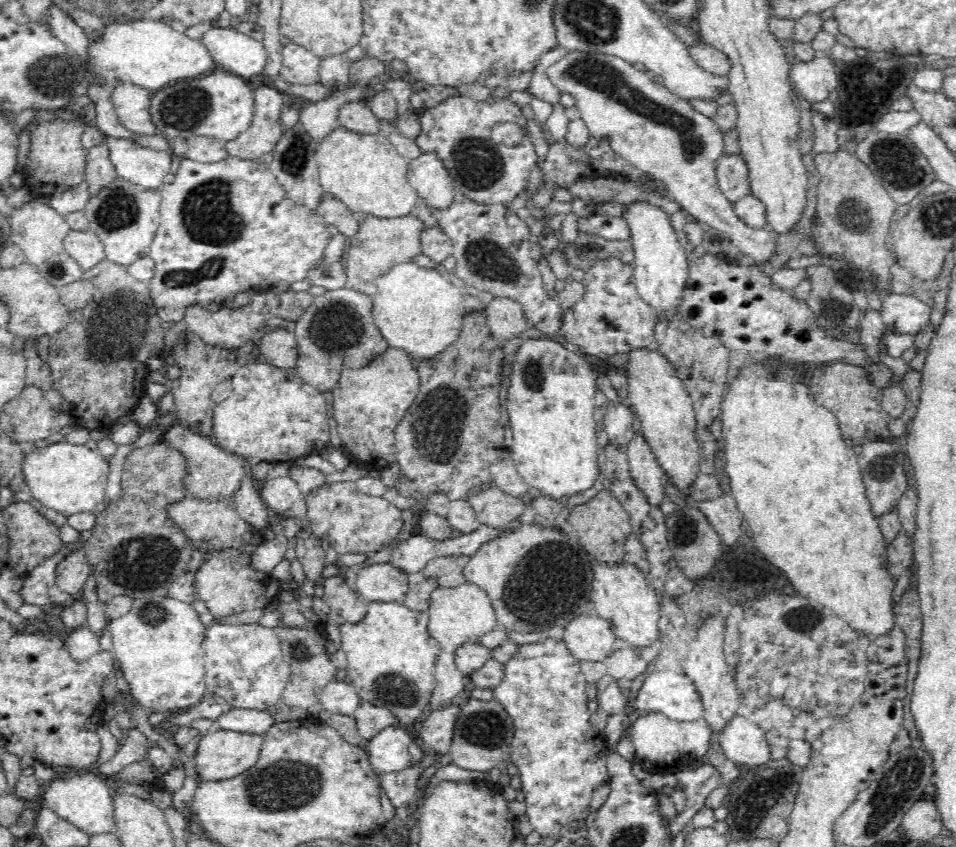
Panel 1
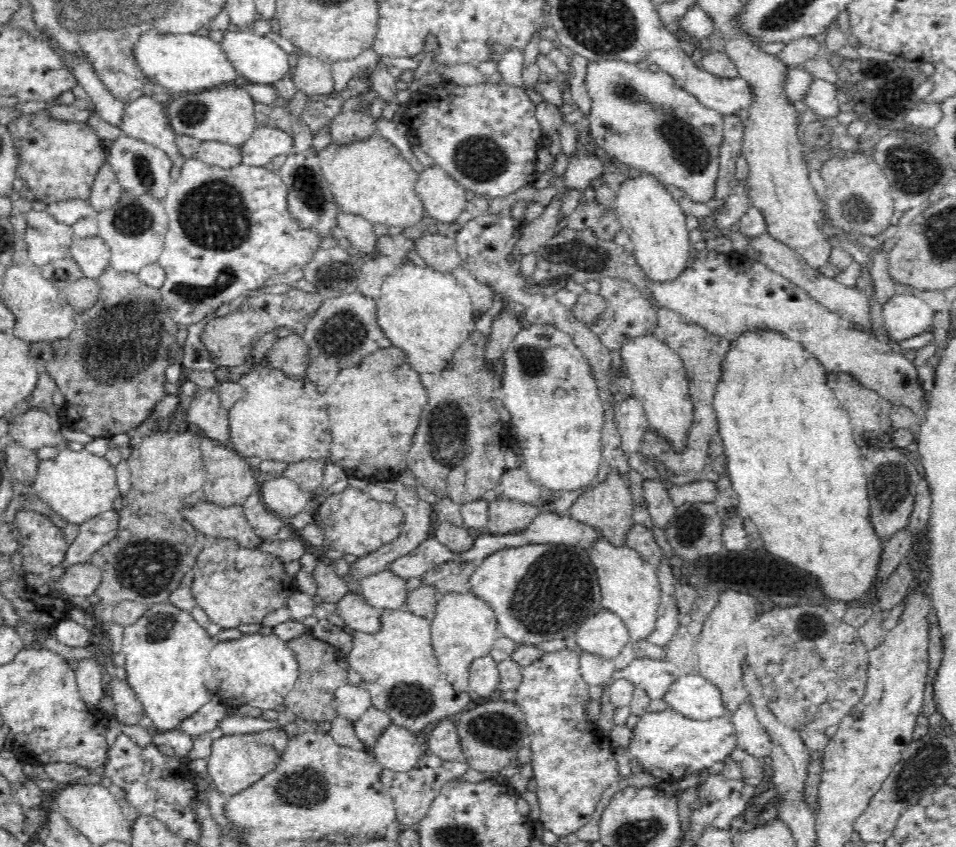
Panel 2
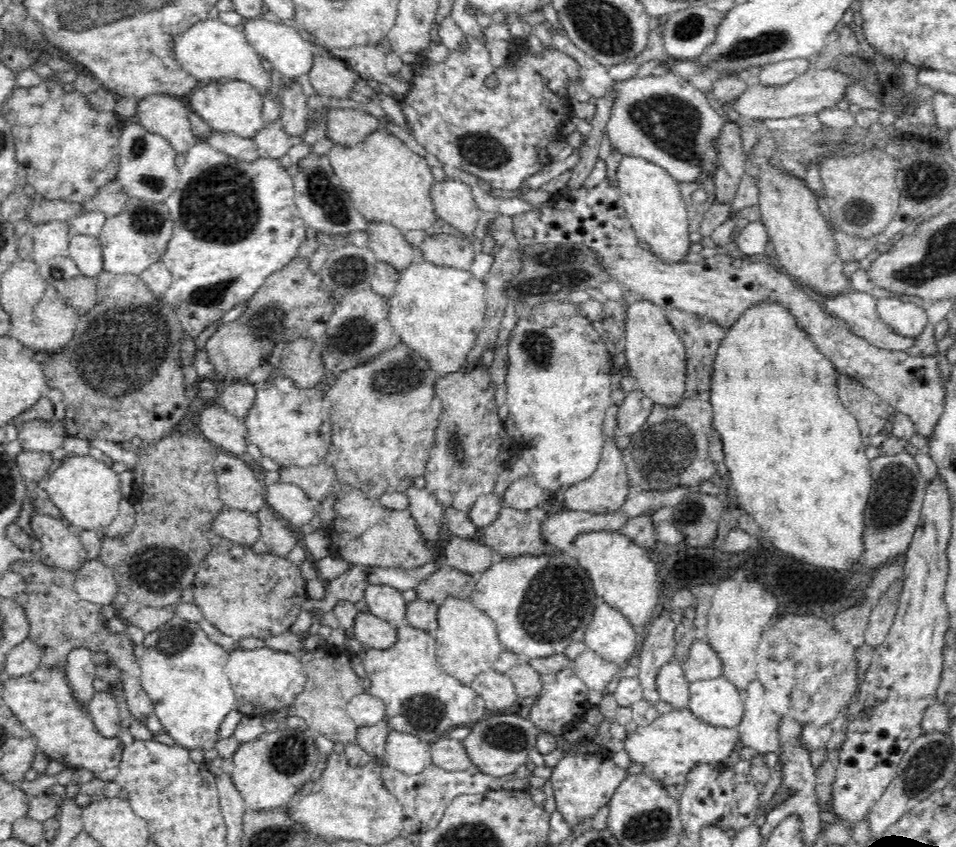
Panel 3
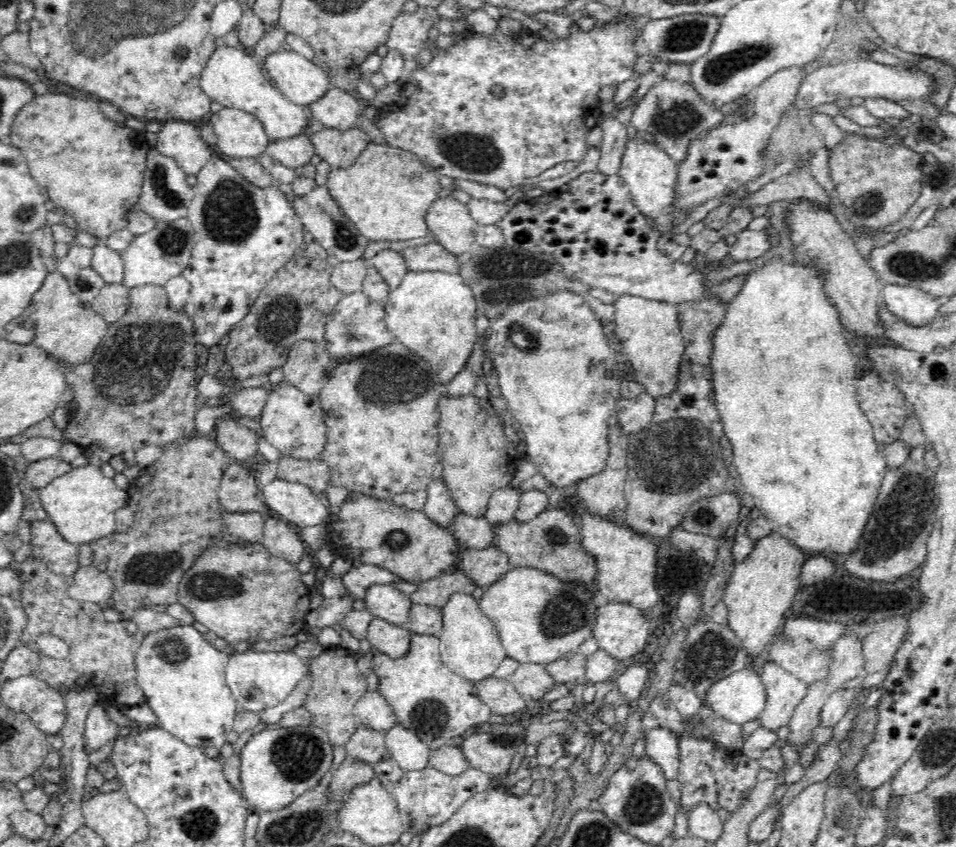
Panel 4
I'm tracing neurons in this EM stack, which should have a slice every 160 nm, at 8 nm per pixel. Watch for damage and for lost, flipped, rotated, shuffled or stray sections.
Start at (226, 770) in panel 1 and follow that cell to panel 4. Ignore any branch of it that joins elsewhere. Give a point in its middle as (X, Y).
(276, 767)

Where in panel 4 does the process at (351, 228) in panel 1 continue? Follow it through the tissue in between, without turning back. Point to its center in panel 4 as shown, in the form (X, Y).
(392, 265)

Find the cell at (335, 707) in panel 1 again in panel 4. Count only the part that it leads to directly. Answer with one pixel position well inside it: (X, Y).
(372, 708)

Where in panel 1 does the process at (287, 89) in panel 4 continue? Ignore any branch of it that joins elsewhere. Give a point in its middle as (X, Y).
(232, 51)

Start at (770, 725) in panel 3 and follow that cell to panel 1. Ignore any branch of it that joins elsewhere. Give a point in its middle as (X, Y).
(743, 743)

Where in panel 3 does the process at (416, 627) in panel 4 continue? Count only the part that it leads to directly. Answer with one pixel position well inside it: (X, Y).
(422, 614)

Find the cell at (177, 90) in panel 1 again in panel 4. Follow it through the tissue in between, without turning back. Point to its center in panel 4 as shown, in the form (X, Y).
(237, 133)

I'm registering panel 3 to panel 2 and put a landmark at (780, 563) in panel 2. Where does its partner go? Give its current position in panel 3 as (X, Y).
(776, 557)

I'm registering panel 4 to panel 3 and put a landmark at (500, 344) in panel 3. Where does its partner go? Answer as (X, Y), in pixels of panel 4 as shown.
(488, 344)

